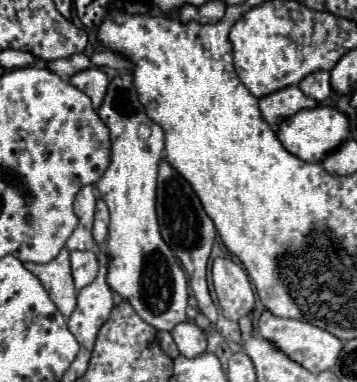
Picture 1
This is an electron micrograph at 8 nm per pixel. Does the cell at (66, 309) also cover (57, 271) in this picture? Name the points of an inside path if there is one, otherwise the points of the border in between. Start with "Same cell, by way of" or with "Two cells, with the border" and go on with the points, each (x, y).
Same cell, by way of (61, 302)

